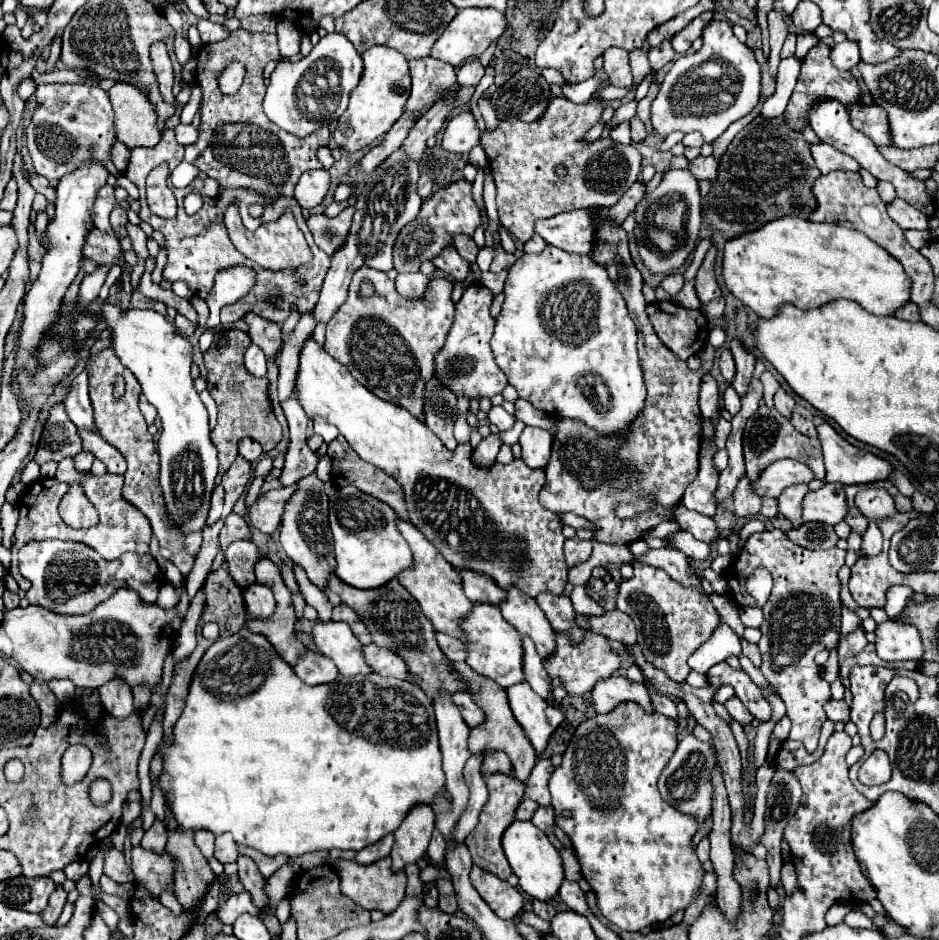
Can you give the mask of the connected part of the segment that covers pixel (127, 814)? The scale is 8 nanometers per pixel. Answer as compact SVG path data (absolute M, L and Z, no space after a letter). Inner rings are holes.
M126 802L122 810L120 822L127 826L133 820L139 817L140 813L141 813L140 802Z

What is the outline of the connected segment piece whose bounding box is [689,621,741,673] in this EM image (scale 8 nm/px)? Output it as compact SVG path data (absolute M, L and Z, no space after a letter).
M721 621L719 627L717 627L717 631L715 631L715 635L711 635L711 639L707 643L703 643L703 647L699 647L699 651L695 651L691 655L689 667L693 671L707 673L713 665L729 659L731 655L741 657L741 641L733 633L733 629L727 627Z

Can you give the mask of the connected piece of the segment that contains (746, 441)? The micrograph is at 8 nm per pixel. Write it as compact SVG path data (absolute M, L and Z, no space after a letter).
M761 405L755 415L747 421L745 427L745 435L743 435L743 449L745 449L745 465L747 465L747 477L751 481L757 481L759 475L765 471L765 467L769 467L773 461L779 459L795 459L795 461L803 461L813 471L815 478L824 480L826 470L823 457L821 457L821 447L817 439L811 437L803 437L799 435L789 419L785 419L777 409L769 409L767 405Z

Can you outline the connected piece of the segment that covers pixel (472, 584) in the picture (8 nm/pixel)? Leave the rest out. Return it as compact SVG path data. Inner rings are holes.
M463 571L463 589L469 601L473 603L491 603L491 605L501 605L507 595L493 579L487 579L487 575L475 575L473 571Z

